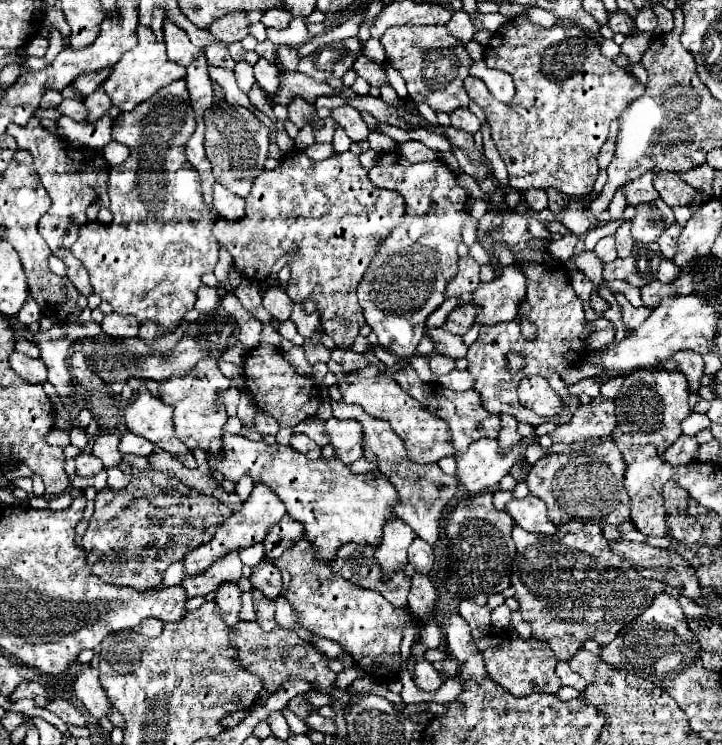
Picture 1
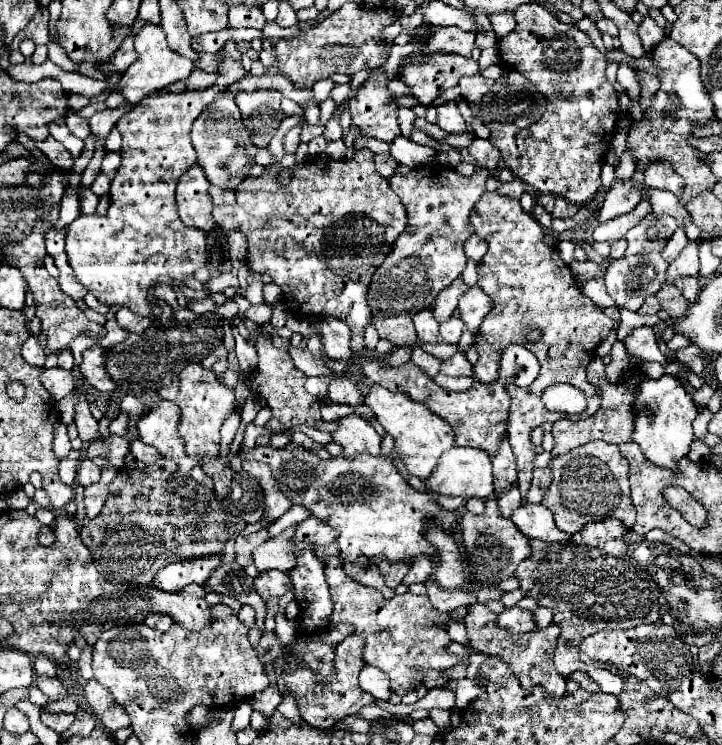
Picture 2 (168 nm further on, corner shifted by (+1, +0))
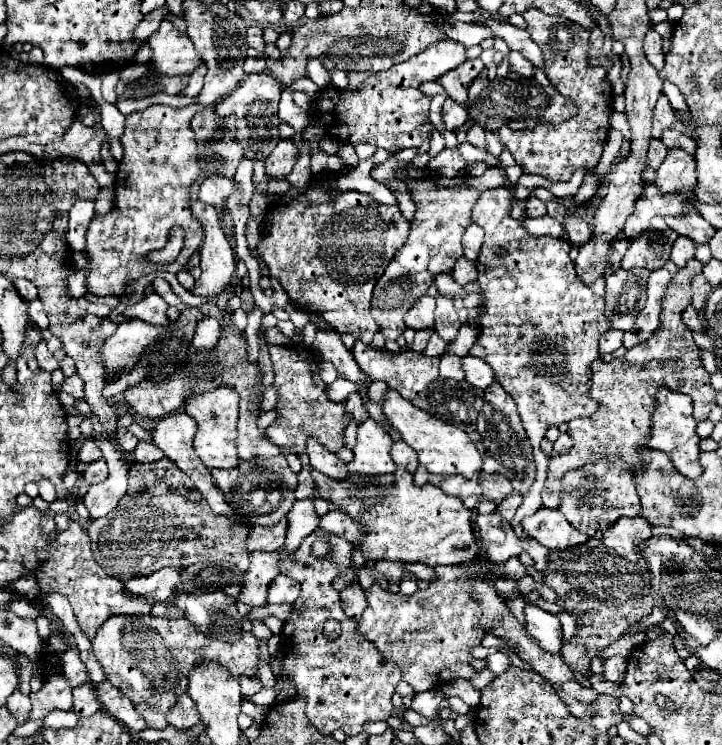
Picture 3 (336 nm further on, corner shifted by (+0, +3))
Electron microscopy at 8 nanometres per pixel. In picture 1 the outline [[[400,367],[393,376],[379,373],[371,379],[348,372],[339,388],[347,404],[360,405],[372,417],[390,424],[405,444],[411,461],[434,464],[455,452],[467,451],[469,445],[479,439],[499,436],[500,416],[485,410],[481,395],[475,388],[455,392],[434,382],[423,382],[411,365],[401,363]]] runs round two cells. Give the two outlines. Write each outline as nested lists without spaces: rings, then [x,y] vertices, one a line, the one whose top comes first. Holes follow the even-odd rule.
[[[401,363],[400,367],[401,369],[394,373],[392,378],[412,399],[416,399],[420,405],[423,405],[431,413],[438,414],[440,419],[448,423],[452,445],[456,452],[467,451],[469,445],[479,439],[495,439],[499,436],[500,416],[485,410],[481,395],[475,388],[455,392],[434,382],[423,382],[411,365]]]
[[[348,372],[344,381],[339,383],[341,394],[343,394],[343,401],[347,404],[357,404],[365,409],[372,417],[384,419],[390,424],[393,432],[399,435],[405,444],[407,456],[411,461],[420,464],[434,464],[439,462],[439,459],[444,457],[451,457],[456,451],[452,445],[452,436],[450,435],[450,427],[448,423],[438,417],[438,414],[431,413],[423,405],[420,405],[416,399],[412,399],[409,394],[405,393],[403,389],[394,381],[392,376],[385,373],[379,373],[378,376],[365,379],[356,372]]]

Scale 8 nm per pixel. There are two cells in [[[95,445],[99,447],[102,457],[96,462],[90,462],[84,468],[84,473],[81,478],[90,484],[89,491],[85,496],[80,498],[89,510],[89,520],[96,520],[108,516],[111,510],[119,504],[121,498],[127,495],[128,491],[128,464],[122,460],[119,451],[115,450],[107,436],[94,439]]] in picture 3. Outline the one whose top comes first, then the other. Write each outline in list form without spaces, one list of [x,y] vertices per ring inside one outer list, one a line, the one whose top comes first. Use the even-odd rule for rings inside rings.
[[[107,436],[94,439],[108,467],[108,478],[97,485],[90,485],[89,491],[80,498],[89,510],[89,520],[108,516],[128,491],[128,464],[122,460]]]
[[[100,458],[96,462],[90,462],[84,468],[84,473],[81,478],[84,478],[90,485],[97,485],[104,482],[108,478],[108,467],[105,460]]]

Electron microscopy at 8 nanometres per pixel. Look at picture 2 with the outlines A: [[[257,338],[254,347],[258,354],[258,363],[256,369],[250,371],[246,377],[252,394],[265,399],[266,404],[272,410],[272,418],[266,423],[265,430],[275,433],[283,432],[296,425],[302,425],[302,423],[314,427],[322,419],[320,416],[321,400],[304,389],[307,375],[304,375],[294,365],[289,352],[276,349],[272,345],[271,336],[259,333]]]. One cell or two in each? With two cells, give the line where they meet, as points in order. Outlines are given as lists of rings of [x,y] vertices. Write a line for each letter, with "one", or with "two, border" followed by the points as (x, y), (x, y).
A: one

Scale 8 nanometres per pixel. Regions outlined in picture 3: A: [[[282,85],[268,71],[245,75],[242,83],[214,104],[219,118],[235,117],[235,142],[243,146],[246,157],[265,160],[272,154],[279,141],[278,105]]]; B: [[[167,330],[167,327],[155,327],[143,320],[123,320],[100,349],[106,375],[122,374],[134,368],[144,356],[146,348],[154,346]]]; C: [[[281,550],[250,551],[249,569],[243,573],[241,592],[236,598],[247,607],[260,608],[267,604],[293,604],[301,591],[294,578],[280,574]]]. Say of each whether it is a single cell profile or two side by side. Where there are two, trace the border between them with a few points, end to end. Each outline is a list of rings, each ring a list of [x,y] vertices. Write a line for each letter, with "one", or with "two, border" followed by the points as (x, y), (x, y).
A: one
B: one
C: two, border (279, 572), (268, 585), (268, 602)

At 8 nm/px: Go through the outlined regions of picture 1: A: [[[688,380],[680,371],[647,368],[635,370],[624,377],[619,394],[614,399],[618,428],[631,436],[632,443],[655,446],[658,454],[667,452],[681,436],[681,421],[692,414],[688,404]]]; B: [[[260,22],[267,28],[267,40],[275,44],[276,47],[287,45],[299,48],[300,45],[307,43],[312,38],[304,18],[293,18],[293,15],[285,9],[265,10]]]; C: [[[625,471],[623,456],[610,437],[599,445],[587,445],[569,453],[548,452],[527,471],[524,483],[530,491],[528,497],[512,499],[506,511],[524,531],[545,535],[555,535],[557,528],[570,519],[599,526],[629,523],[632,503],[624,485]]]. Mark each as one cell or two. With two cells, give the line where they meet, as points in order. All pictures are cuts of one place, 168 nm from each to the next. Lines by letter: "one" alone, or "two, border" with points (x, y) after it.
A: one
B: two, border (294, 18), (283, 29), (267, 28)
C: two, border (529, 494), (533, 494), (544, 504), (547, 517), (557, 527)

